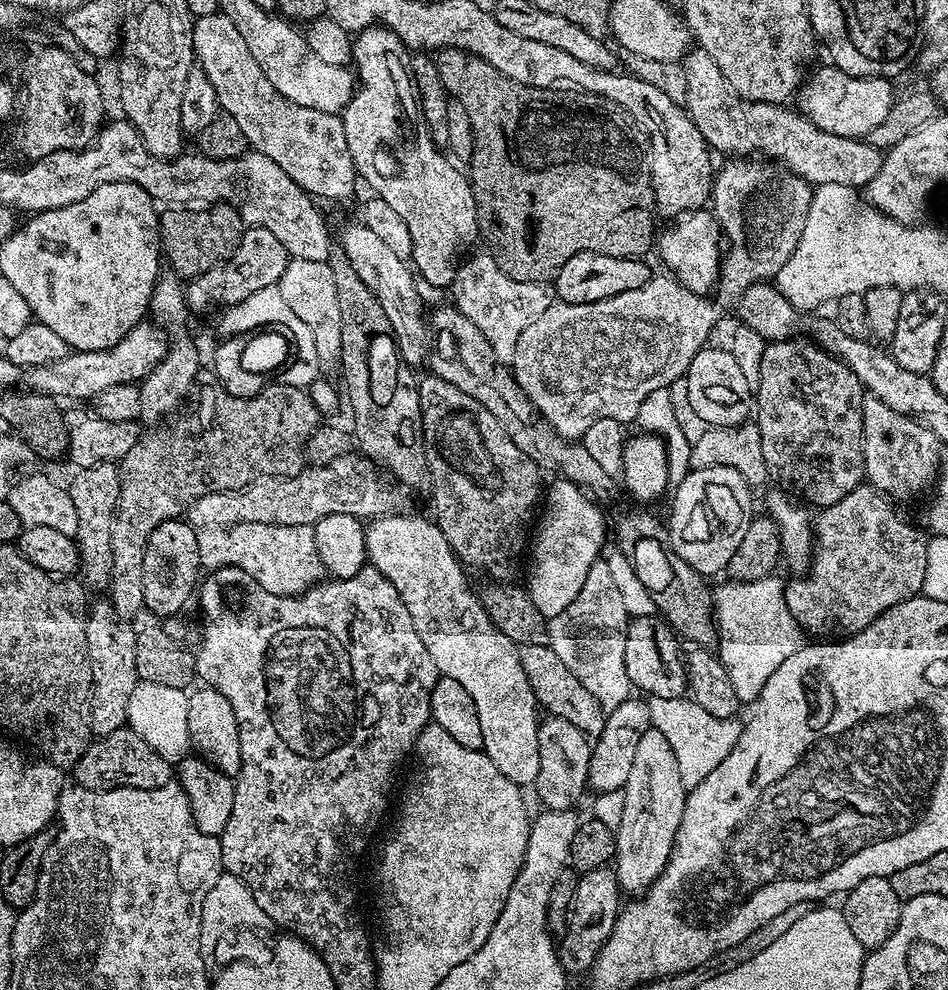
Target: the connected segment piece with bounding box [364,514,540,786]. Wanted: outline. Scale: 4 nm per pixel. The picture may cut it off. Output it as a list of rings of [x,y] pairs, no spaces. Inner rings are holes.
[[[387,514],[377,516],[364,529],[367,563],[377,568],[390,580],[390,586],[398,590],[402,602],[406,602],[406,610],[410,610],[410,618],[414,622],[414,630],[418,630],[418,638],[422,638],[422,646],[430,658],[434,658],[434,666],[440,676],[454,678],[460,683],[473,700],[478,710],[478,726],[482,726],[482,749],[510,778],[510,782],[521,786],[535,785],[538,778],[538,730],[540,720],[536,695],[522,670],[517,645],[512,643],[506,634],[502,634],[494,626],[494,622],[480,605],[480,597],[468,589],[466,569],[452,552],[450,542],[442,534],[440,527],[431,519],[423,520],[416,516],[394,516]]]

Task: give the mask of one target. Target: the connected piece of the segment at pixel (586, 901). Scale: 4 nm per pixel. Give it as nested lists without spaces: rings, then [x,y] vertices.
[[[611,867],[595,868],[577,879],[574,902],[570,902],[570,910],[566,914],[566,930],[558,937],[558,955],[565,973],[587,973],[591,969],[616,925],[622,907],[620,896],[622,889]]]

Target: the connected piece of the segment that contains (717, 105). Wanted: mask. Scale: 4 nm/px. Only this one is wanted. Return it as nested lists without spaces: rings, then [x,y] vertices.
[[[699,46],[693,47],[682,63],[686,70],[686,98],[683,107],[694,122],[694,126],[698,126],[709,149],[717,153],[729,152],[727,155],[732,158],[767,158],[769,161],[779,162],[789,172],[796,173],[813,186],[837,184],[864,190],[874,178],[874,174],[878,174],[884,158],[881,149],[875,148],[867,139],[842,138],[838,134],[830,134],[814,126],[814,122],[801,116],[799,111],[792,109],[791,112],[788,106],[754,104],[742,99],[730,86],[730,82],[726,82],[722,70],[718,70],[718,62],[714,62],[714,58],[710,58],[710,54],[706,54],[706,50],[702,50]]]

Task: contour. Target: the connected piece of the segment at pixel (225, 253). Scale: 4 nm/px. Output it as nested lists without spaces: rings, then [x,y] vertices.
[[[209,204],[195,208],[165,207],[158,216],[158,231],[163,259],[167,267],[185,281],[194,279],[198,274],[206,274],[213,266],[226,262],[238,250],[238,242],[245,230],[244,219],[233,204]]]

